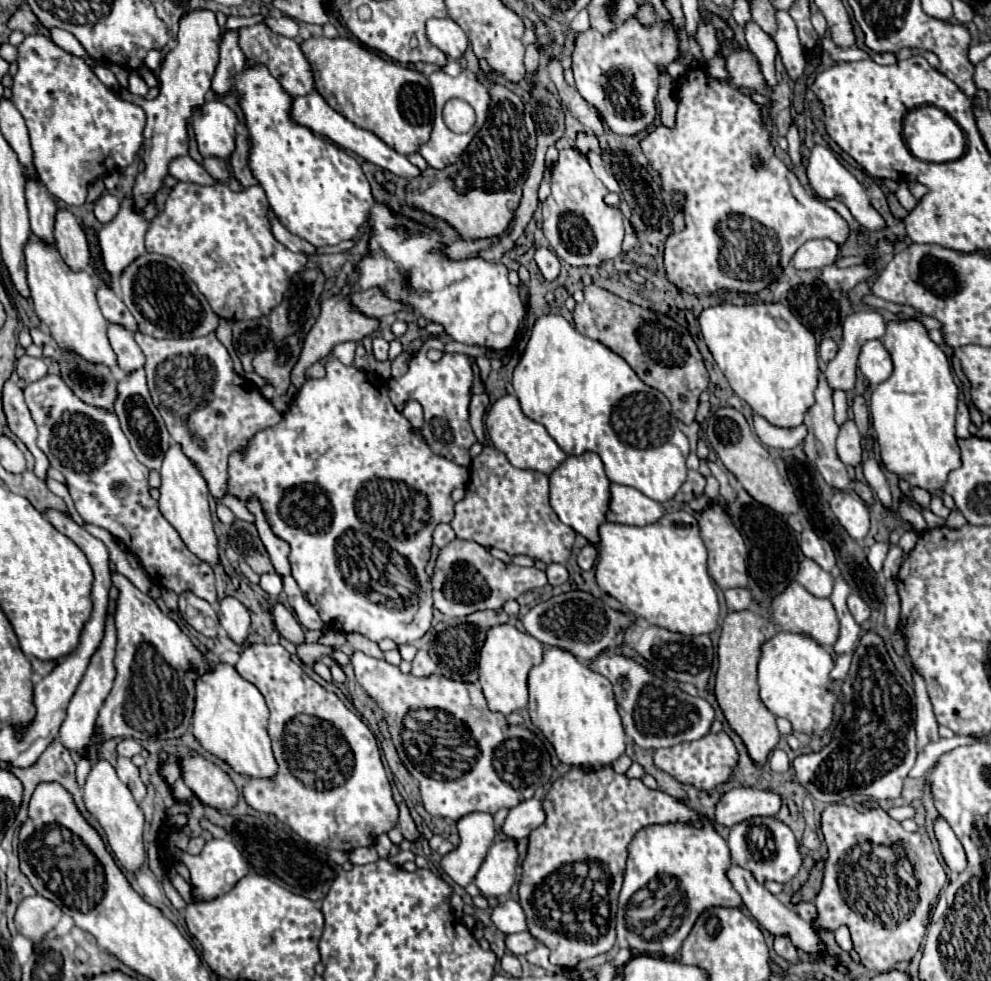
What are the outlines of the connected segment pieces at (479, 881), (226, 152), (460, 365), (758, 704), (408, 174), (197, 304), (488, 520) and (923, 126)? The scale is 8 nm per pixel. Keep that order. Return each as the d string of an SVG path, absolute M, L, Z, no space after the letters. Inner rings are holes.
M506 838L502 842L496 842L490 846L490 852L486 854L486 860L482 862L474 882L486 898L504 896L516 882L516 864L516 840Z
M210 98L202 106L196 106L190 124L202 156L218 156L224 160L230 156L238 118L220 98Z
M428 338L424 346L412 356L410 368L404 376L392 378L388 382L390 386L390 400L398 410L404 408L404 402L416 400L424 408L424 428L422 436L438 452L440 456L446 456L448 460L454 460L456 464L468 466L470 464L470 446L476 442L476 436L468 422L468 404L470 404L470 386L472 386L472 356L466 354L450 354L444 352L438 362L428 360L428 350L436 348L444 352L444 344L438 338Z
M746 610L746 612L732 612L724 618L722 636L718 642L718 672L716 672L716 686L714 686L716 700L730 728L742 738L746 752L756 766L764 766L768 754L778 746L780 740L776 718L760 700L758 682L756 682L756 664L760 656L760 646L774 634L776 628L770 624L770 620Z
M310 92L306 96L296 96L294 98L294 104L292 104L292 118L298 122L298 124L304 124L308 126L312 132L316 134L322 134L326 138L330 138L334 144L338 144L340 148L344 150L350 150L350 152L356 152L358 156L362 156L364 160L380 166L380 168L386 168L390 170L392 174L396 176L402 176L402 178L416 178L420 176L420 168L416 168L406 156L398 154L396 150L392 150L390 146L386 146L376 134L372 134L370 130L364 130L364 128L358 128L354 126L350 120L346 120L342 114L338 114L336 110L332 110L328 106L328 102L318 94L318 92Z
M142 254L118 278L122 300L138 322L138 330L152 338L206 336L218 328L220 318L212 312L196 284L184 274L180 264L162 254Z
M484 446L482 452L472 460L470 484L466 486L466 498L456 504L456 514L450 522L450 526L458 538L474 540L474 542L482 544L484 548L496 546L496 548L508 552L510 556L526 554L530 558L542 560L544 564L550 564L550 562L564 564L570 558L574 536L576 536L576 532L570 526L562 524L560 518L556 516L556 512L550 508L548 476L542 472L536 472L536 470L514 468L508 462L508 458L500 450L496 450L494 446Z
M920 106L904 118L904 140L910 152L926 162L952 162L964 154L964 133L956 122L936 106Z

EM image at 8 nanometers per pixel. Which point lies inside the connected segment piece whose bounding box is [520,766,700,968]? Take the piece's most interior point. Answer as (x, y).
(571, 876)

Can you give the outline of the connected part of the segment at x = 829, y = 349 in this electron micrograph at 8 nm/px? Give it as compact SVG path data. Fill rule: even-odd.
M830 338L822 340L822 344L820 344L820 358L824 362L830 362L836 356L836 352L838 352L838 344L834 340L830 340Z

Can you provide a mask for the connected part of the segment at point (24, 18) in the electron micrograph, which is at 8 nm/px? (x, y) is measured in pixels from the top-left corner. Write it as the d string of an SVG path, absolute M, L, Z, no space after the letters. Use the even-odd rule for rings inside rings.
M20 8L8 22L8 28L10 30L18 30L18 32L24 32L26 36L28 34L44 34L44 36L50 36L50 30L44 28L40 24L40 20L30 12L30 10L24 10Z

